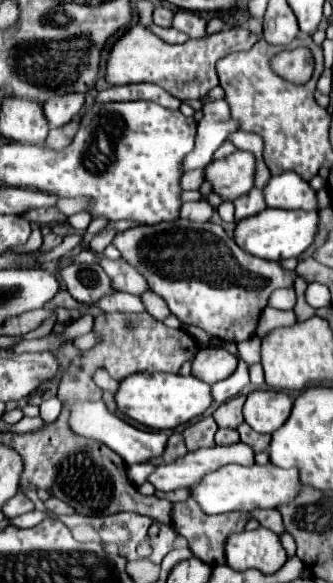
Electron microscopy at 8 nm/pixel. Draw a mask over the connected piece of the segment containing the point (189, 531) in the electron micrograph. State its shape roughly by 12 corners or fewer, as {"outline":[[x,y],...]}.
{"outline":[[191,498],[173,504],[173,528],[193,556],[225,564],[227,536],[251,516],[209,516]]}

